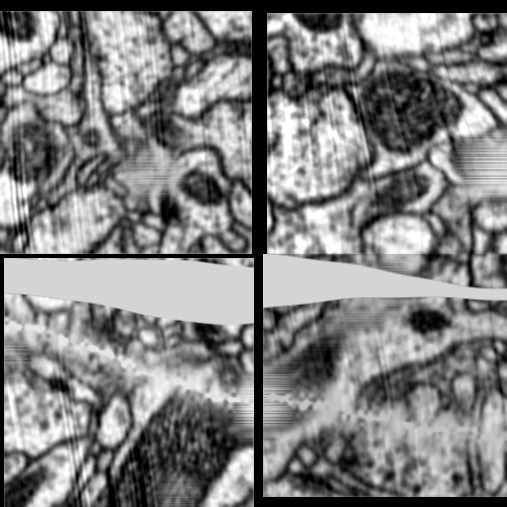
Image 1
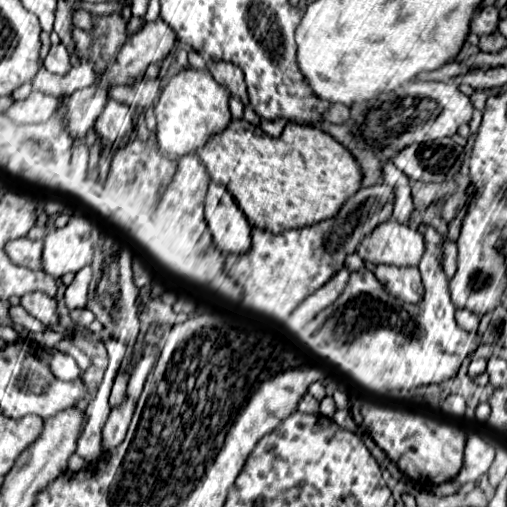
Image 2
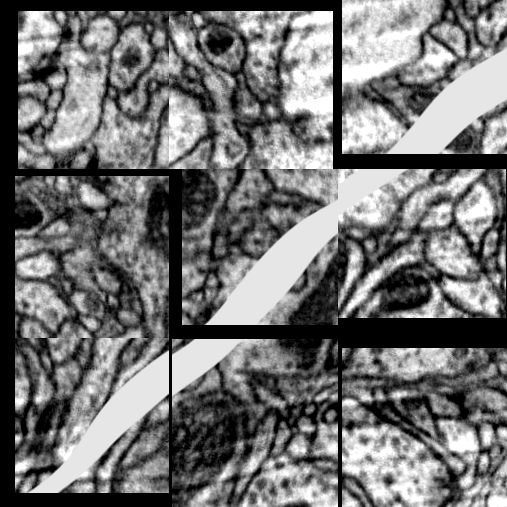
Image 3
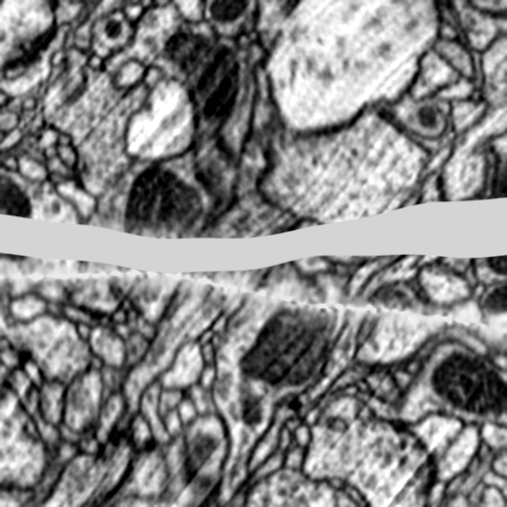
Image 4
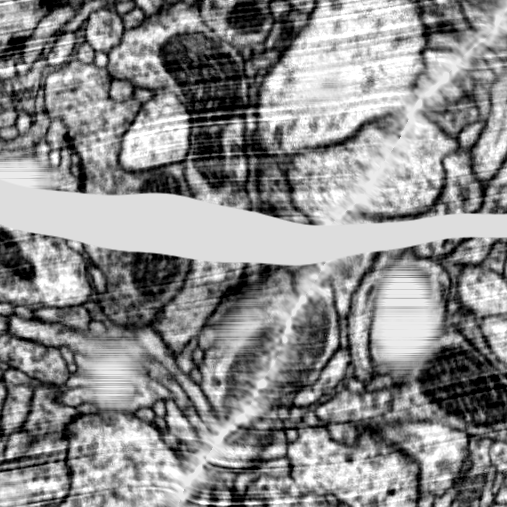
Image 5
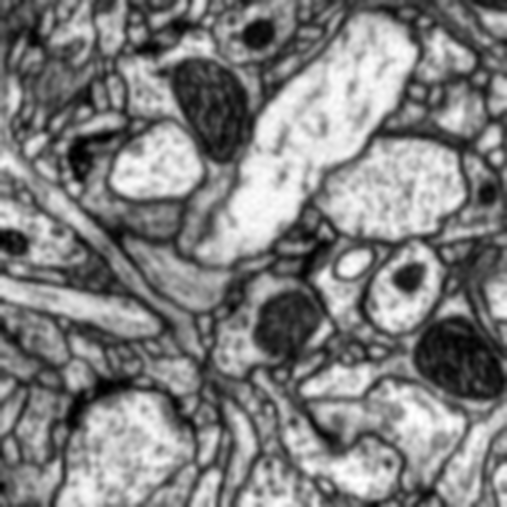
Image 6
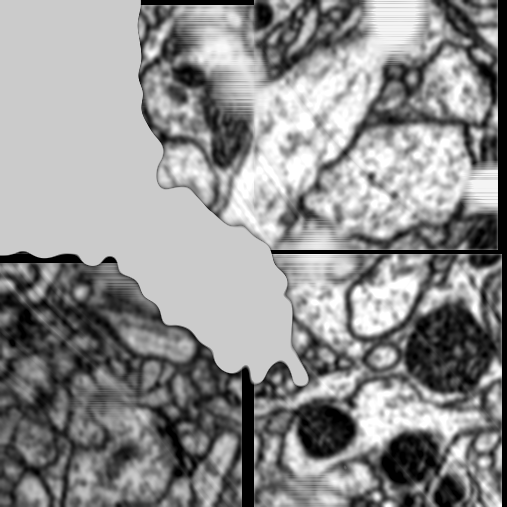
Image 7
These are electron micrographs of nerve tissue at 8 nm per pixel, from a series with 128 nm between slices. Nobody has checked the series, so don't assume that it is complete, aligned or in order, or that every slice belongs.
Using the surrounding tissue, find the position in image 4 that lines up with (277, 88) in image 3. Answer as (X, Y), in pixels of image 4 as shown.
(285, 58)

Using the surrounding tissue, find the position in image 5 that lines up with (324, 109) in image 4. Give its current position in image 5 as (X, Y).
(324, 123)

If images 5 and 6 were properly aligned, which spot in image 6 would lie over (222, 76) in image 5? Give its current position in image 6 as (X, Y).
(231, 101)

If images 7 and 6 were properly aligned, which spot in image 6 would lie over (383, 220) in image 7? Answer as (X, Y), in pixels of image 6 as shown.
(397, 226)

